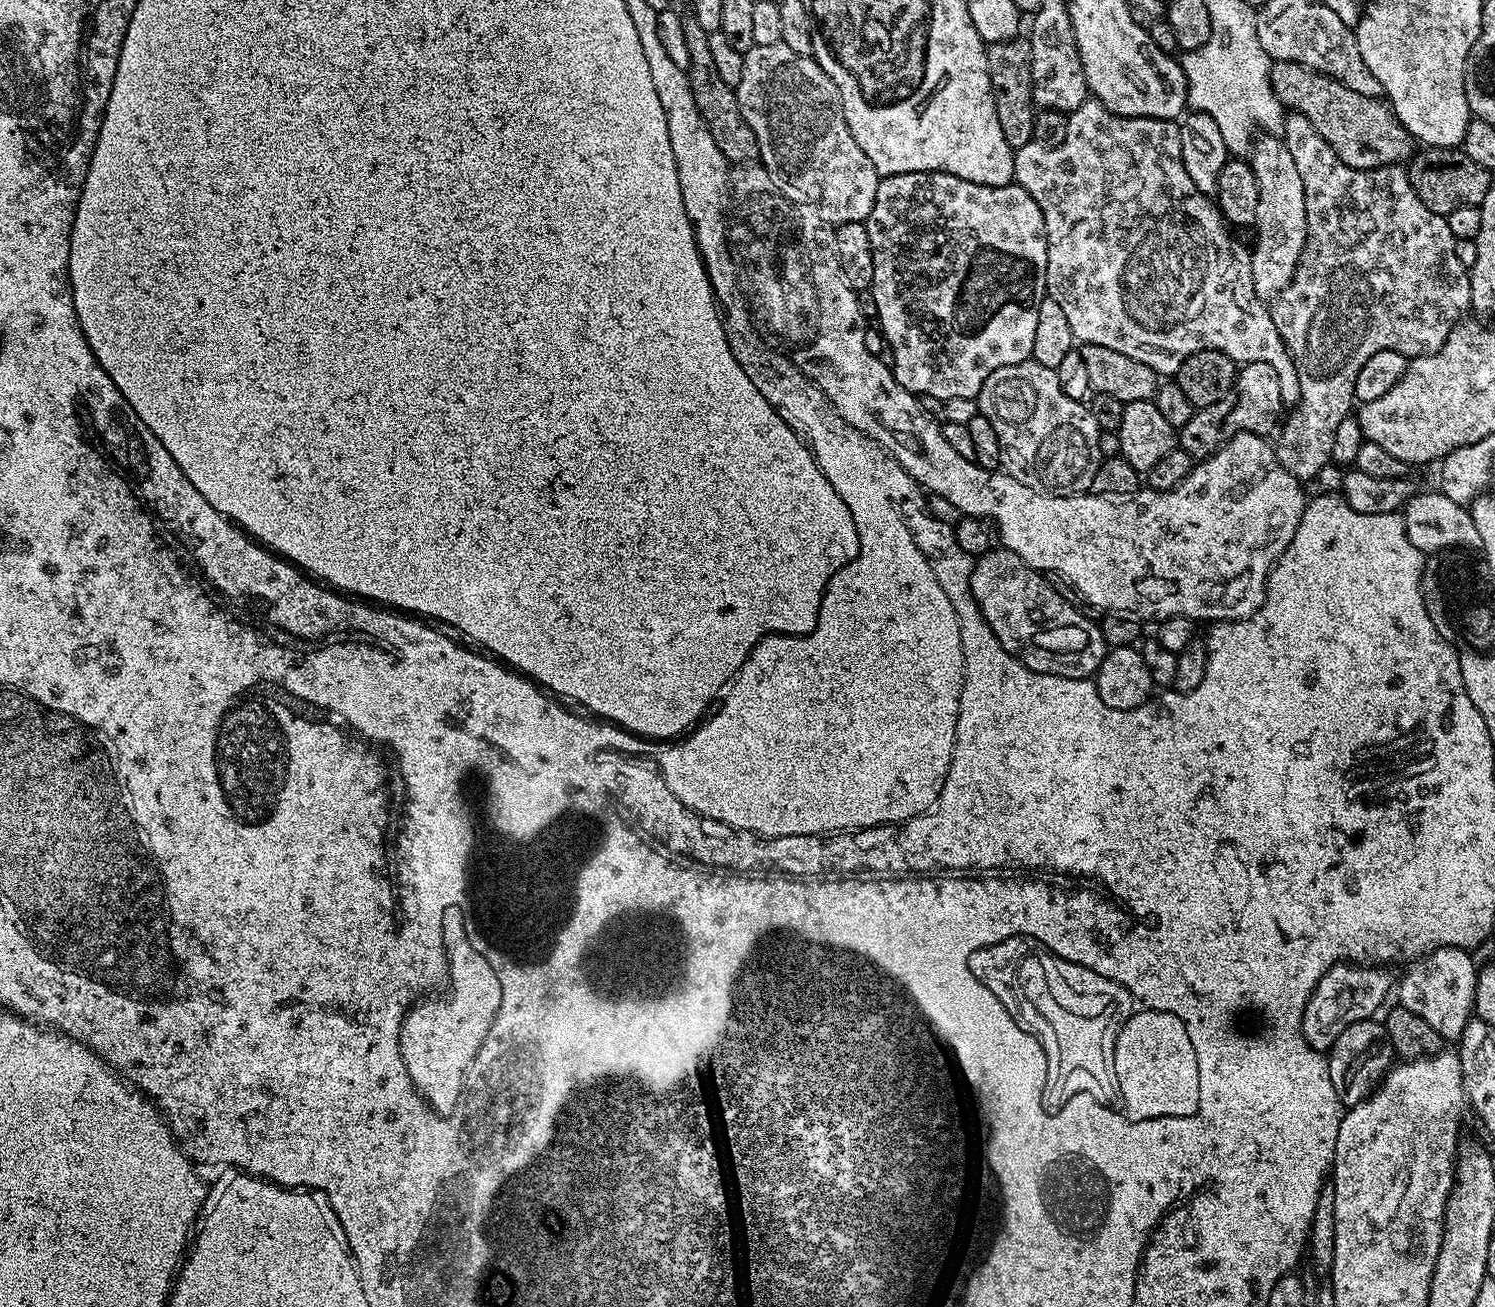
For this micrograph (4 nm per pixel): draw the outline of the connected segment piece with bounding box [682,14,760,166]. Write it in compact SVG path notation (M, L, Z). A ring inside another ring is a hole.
M690 14L682 19L682 34L686 38L686 50L690 50L690 66L688 67L688 81L690 90L694 94L694 106L698 106L698 114L702 114L702 122L706 122L706 130L714 138L718 150L728 159L729 165L743 166L760 159L760 147L754 138L754 130L746 126L746 118L742 118L742 110L738 106L736 89L726 86L722 77L718 75L718 66L714 57L710 55L710 38L702 26Z

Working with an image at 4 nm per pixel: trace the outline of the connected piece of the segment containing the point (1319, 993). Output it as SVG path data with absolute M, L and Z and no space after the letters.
M1341 962L1324 974L1307 1000L1303 1012L1303 1036L1307 1044L1316 1051L1326 1052L1337 1040L1342 1028L1375 1017L1376 1010L1385 1000L1391 986L1392 989L1394 986L1394 976L1392 980L1389 972L1389 969L1382 966Z

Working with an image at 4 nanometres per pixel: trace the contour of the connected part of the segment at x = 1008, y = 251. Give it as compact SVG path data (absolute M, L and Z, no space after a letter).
M903 172L881 179L874 198L874 210L870 210L866 223L870 234L870 246L874 250L874 278L871 289L877 302L876 320L884 331L883 339L894 350L892 372L896 375L896 381L907 392L917 397L933 396L942 401L950 398L976 400L986 378L990 378L994 370L1002 366L1014 366L1031 357L1034 330L1038 327L1038 306L1046 299L1048 247L1044 237L1042 210L1038 210L1038 202L1034 202L1034 198L1030 198L1030 194L1026 194L1024 188L1015 182L1006 186L982 186L945 172Z

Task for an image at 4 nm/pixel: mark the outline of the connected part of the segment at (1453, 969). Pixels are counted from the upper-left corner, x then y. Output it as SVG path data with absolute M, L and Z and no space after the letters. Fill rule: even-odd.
M1436 948L1427 956L1421 956L1411 965L1404 977L1399 977L1399 1007L1418 1014L1445 1041L1459 1041L1468 1021L1473 1019L1476 1003L1476 978L1478 964L1472 961L1473 953L1463 948Z

